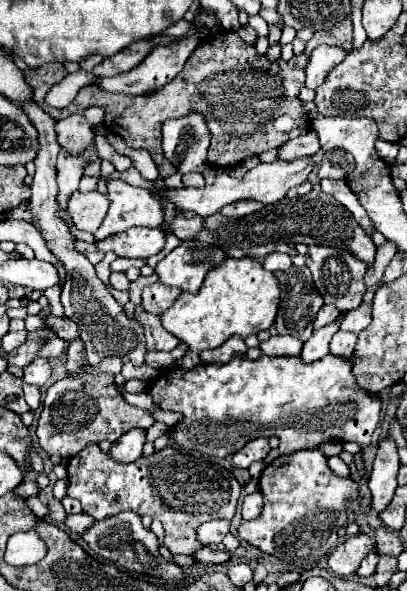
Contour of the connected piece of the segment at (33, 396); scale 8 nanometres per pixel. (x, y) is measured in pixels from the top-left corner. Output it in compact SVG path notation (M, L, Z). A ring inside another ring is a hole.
M24 386L24 394L26 394L26 402L28 402L30 410L38 410L38 406L40 406L40 390L36 386Z

